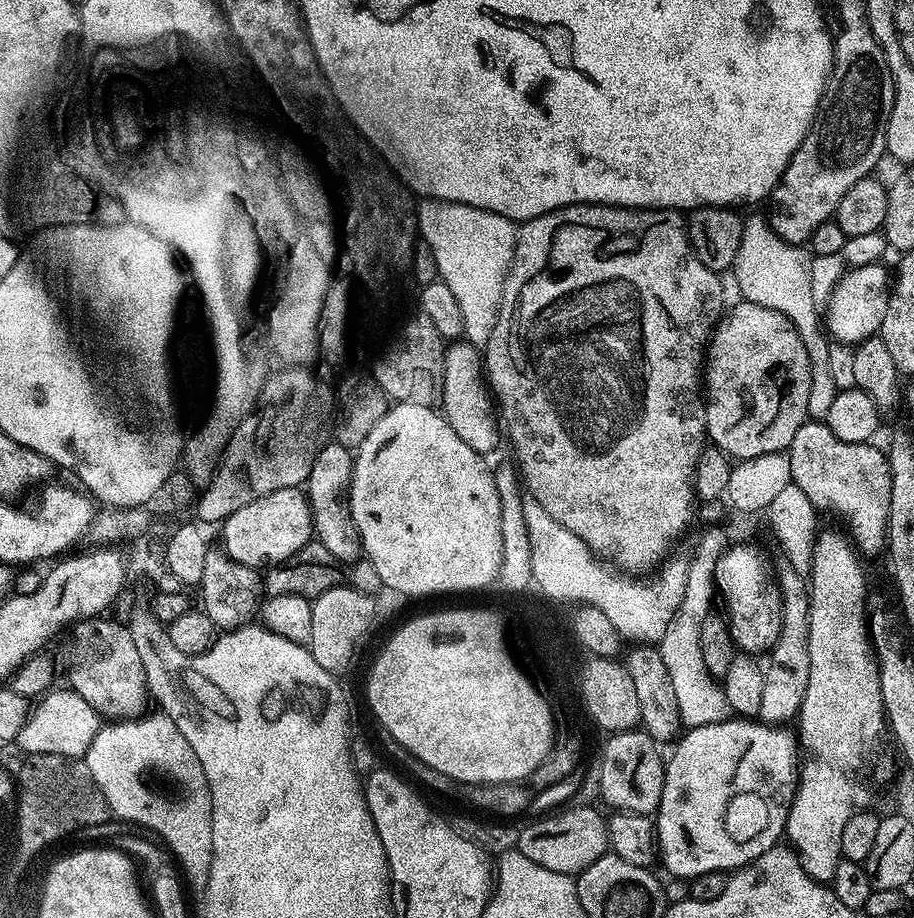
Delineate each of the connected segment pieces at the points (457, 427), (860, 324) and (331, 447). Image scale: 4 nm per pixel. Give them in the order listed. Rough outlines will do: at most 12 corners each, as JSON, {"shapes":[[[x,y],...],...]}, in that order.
{"shapes":[[[477,345],[444,353],[442,415],[489,454],[502,444]],[[849,267],[833,286],[826,328],[855,346],[879,333],[890,272]],[[325,443],[306,485],[315,543],[344,566],[364,550],[353,449]]]}

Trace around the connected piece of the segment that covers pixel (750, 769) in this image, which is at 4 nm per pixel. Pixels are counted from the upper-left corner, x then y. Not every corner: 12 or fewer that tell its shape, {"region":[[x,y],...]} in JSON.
{"region":[[689,728],[654,813],[664,868],[744,868],[788,826],[798,740]]}

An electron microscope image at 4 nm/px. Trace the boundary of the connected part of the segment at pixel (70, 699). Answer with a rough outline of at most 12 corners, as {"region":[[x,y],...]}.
{"region":[[52,690],[18,737],[28,756],[80,758],[102,727],[77,692]]}

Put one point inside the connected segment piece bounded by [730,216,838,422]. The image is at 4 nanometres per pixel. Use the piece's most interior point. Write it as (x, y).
(768, 271)

